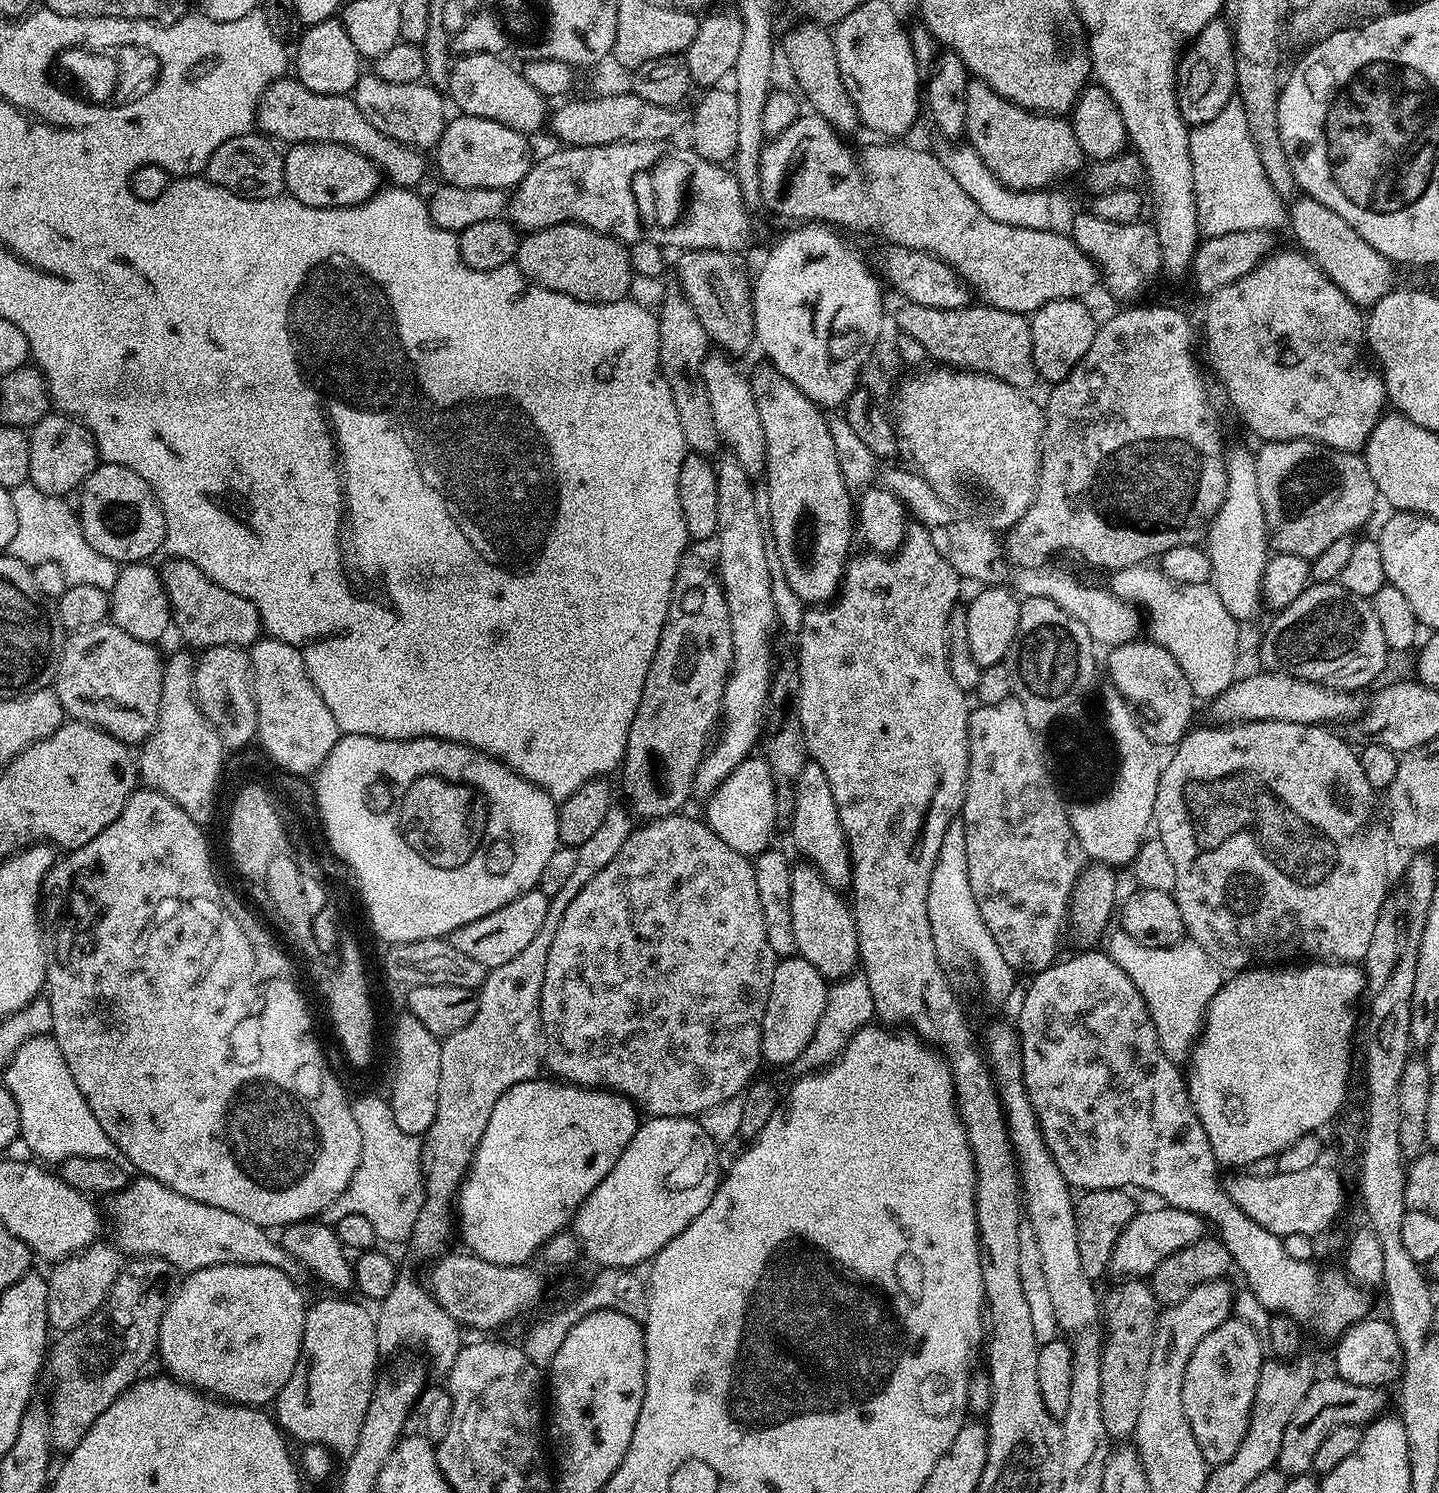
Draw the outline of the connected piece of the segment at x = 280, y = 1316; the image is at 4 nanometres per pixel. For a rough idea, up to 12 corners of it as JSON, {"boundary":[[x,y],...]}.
{"boundary":[[274,1266],[189,1272],[158,1360],[180,1384],[268,1406],[308,1304]]}

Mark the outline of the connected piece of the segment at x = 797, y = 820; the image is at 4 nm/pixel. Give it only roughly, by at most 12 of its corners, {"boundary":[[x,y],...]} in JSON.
{"boundary":[[822,766],[796,779],[792,840],[831,888],[852,882]]}

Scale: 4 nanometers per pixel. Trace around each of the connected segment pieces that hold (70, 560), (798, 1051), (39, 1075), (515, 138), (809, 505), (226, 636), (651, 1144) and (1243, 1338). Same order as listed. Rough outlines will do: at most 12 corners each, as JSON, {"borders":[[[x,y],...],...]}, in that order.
{"borders":[[[11,489],[7,555],[55,562],[68,584],[111,593],[120,568],[98,554],[67,499]],[[799,954],[781,959],[762,1018],[761,1057],[808,1050],[830,984]],[[55,1036],[2,1074],[36,1158],[121,1159]],[[457,115],[434,149],[443,183],[515,189],[529,137]],[[767,362],[774,556],[798,598],[839,592],[854,496],[825,413]],[[194,562],[158,571],[172,624],[196,650],[261,639],[254,602]],[[653,1116],[572,1218],[600,1268],[647,1265],[716,1192],[699,1119]],[[1237,1318],[1190,1354],[1182,1410],[1210,1466],[1242,1446],[1265,1359]]]}

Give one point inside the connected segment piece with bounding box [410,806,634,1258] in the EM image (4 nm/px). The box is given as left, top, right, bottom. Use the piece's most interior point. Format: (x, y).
(501, 1047)

